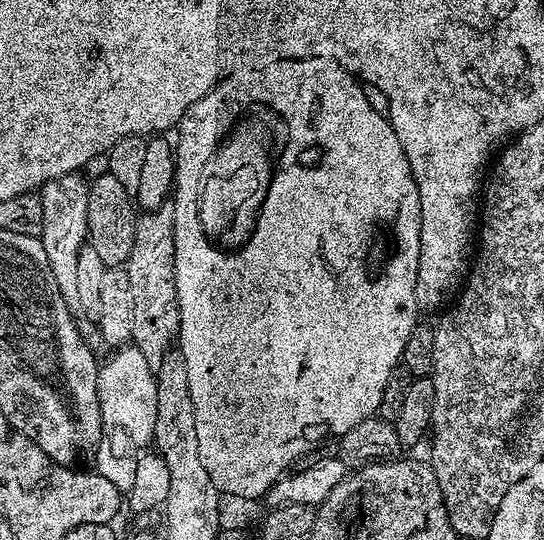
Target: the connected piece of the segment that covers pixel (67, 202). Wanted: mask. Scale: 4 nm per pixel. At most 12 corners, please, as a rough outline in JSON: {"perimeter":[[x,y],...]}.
{"perimeter":[[89,181],[39,190],[40,235],[67,307],[79,310],[77,260],[87,244]]}

